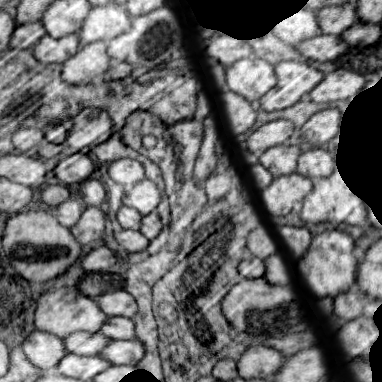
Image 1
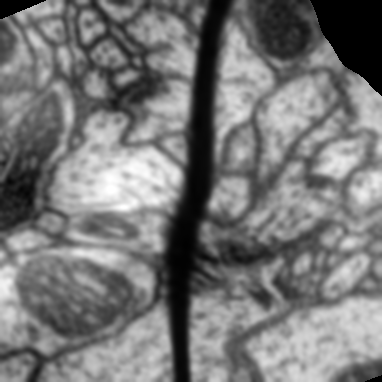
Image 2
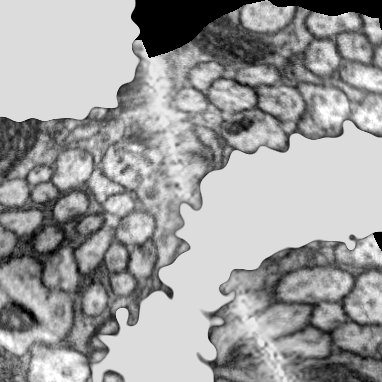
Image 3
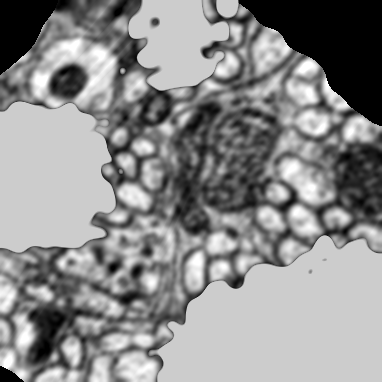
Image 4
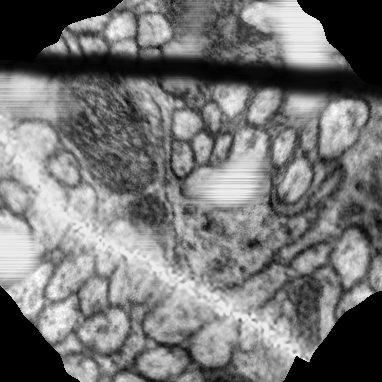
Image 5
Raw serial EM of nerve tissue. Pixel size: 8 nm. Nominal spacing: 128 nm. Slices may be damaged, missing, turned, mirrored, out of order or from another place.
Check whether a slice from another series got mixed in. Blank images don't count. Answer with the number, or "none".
2

